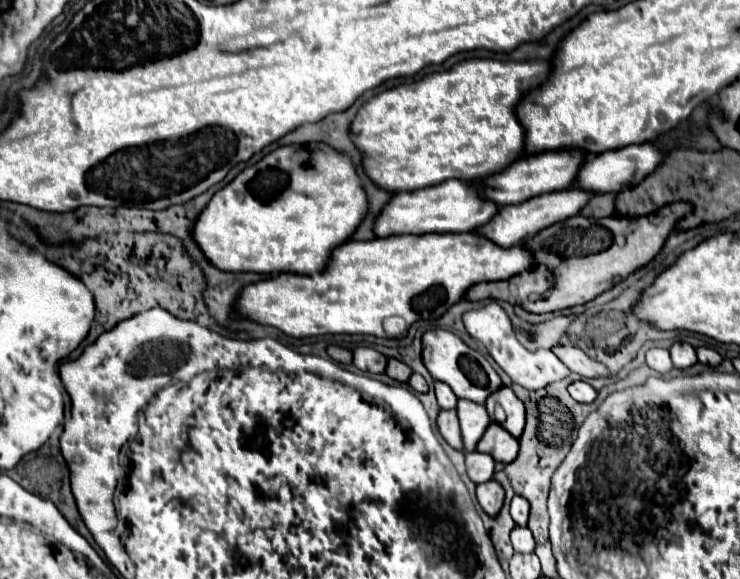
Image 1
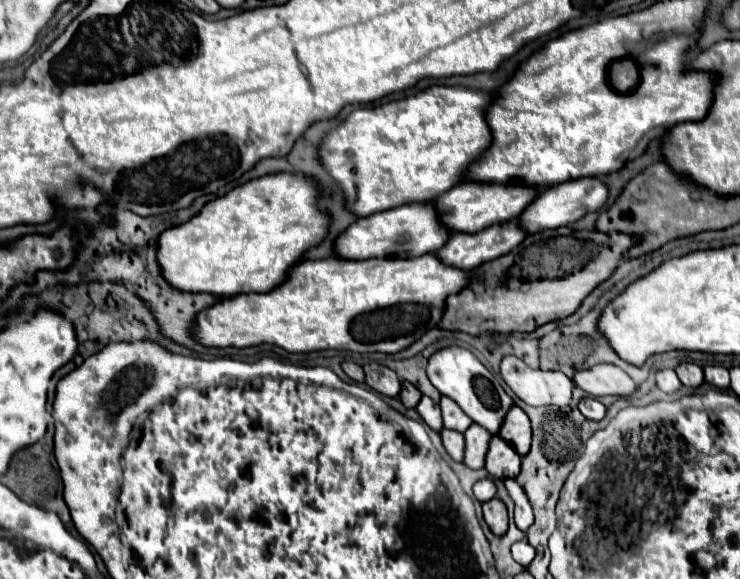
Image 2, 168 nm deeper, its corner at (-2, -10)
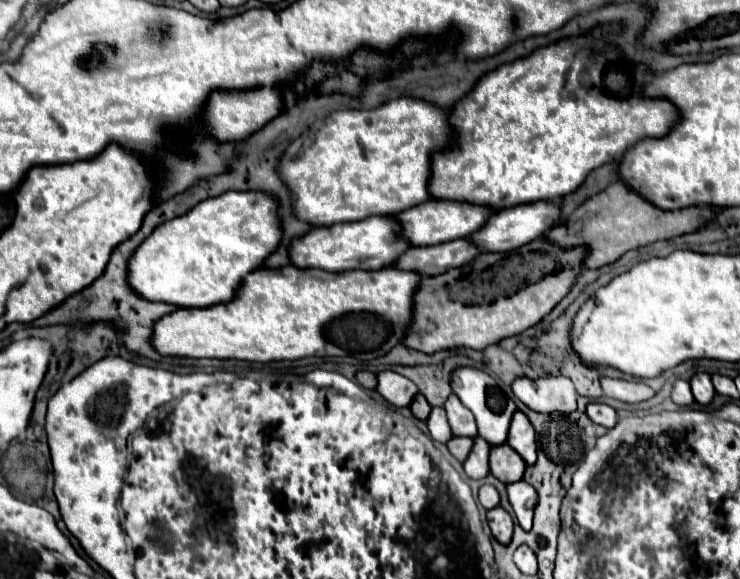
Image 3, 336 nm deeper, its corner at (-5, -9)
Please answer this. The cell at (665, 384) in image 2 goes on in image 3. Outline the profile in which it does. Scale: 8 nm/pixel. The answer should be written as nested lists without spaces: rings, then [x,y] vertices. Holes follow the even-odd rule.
[[[676,381],[674,383],[674,389],[672,389],[672,401],[676,405],[682,405],[682,407],[692,405],[694,403],[694,397],[692,397],[692,391],[690,391],[690,383]]]

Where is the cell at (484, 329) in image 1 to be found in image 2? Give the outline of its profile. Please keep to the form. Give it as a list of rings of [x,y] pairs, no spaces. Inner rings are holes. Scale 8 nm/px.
[[[517,356],[501,360],[501,376],[505,384],[529,406],[565,406],[571,400],[573,382],[557,370],[535,370]]]

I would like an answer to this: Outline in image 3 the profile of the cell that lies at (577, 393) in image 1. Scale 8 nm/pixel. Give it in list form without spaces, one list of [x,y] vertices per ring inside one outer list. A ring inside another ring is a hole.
[[[590,403],[586,413],[594,423],[604,425],[606,429],[612,429],[616,425],[616,421],[618,421],[616,411],[610,405],[604,405],[604,403]]]

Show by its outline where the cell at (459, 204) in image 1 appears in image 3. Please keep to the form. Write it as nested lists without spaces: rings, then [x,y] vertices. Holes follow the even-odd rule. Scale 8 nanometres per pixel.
[[[368,217],[356,223],[334,223],[330,227],[314,227],[312,231],[296,237],[288,247],[288,257],[300,269],[324,269],[340,273],[348,269],[376,271],[392,263],[400,251],[406,251],[406,241],[398,235],[398,223],[392,217]]]

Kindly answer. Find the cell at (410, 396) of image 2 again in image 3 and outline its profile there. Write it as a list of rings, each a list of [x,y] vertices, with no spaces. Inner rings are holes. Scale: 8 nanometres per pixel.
[[[416,395],[416,399],[412,401],[410,409],[412,409],[412,415],[414,415],[416,419],[420,419],[420,421],[426,421],[428,415],[430,415],[430,411],[432,411],[432,407],[428,405],[428,401],[426,401],[422,395]]]

